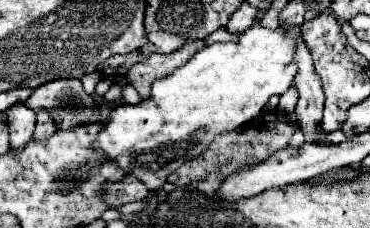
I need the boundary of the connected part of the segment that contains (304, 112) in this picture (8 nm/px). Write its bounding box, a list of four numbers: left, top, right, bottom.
[294,38,353,144]

